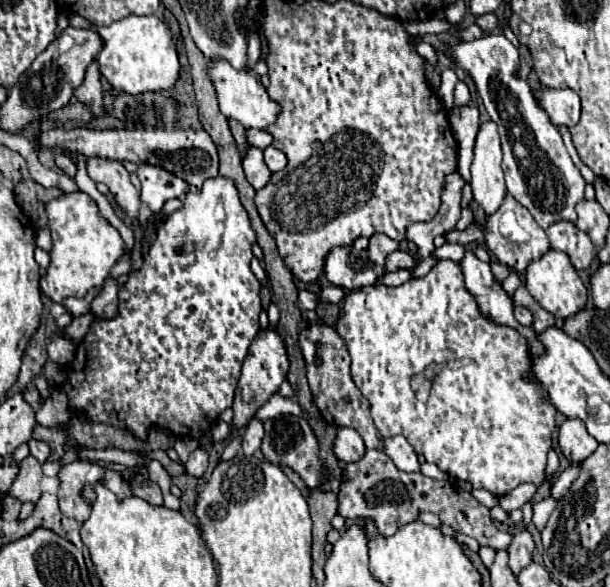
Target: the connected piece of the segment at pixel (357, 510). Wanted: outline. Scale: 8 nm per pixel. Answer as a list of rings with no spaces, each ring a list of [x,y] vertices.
[[[366,449],[364,457],[342,467],[342,483],[338,491],[338,513],[344,519],[372,519],[382,535],[392,535],[398,527],[416,521],[420,513],[432,511],[442,523],[450,525],[456,533],[478,539],[480,545],[494,549],[506,549],[510,535],[498,531],[490,519],[490,511],[478,503],[468,491],[460,489],[452,481],[436,481],[422,473],[400,471],[392,459],[380,449]]]

